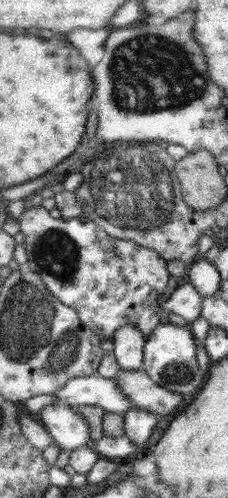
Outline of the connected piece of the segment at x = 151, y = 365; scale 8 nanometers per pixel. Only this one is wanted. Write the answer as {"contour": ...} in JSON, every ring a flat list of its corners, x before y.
{"contour":[[156,325,145,337,141,370,160,388,192,399,201,390,206,378,206,371,197,368,195,344,188,326]]}

